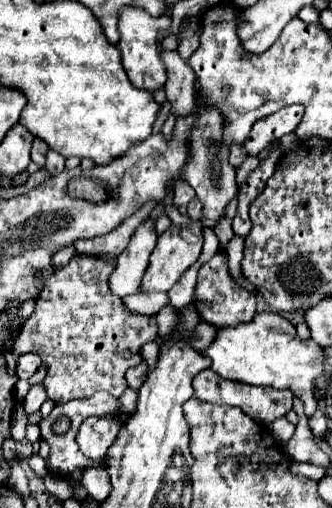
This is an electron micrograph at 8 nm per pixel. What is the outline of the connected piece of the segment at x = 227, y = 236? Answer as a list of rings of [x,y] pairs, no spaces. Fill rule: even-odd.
[[[237,197],[231,201],[231,205],[227,205],[227,219],[219,221],[215,235],[219,237],[219,251],[215,253],[215,257],[207,263],[201,265],[199,269],[197,283],[195,286],[195,303],[197,311],[201,311],[201,319],[205,323],[211,323],[213,327],[231,327],[235,323],[243,323],[243,321],[251,321],[255,315],[255,307],[257,307],[257,299],[253,293],[249,293],[247,289],[243,289],[239,283],[233,281],[227,269],[227,243],[233,239],[233,231],[231,231],[231,219],[235,215],[235,201]]]

